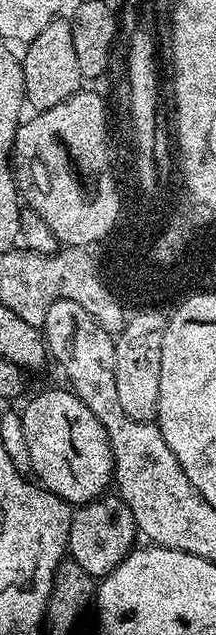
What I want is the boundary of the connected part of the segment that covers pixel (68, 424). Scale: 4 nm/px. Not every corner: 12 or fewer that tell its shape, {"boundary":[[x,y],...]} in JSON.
{"boundary":[[71,389],[20,414],[32,474],[69,504],[113,485],[98,416]]}

